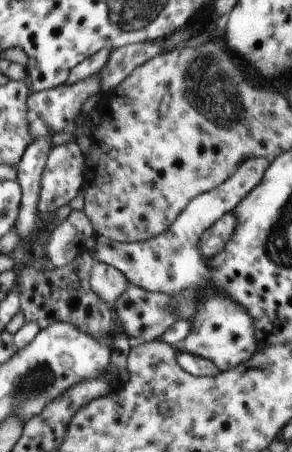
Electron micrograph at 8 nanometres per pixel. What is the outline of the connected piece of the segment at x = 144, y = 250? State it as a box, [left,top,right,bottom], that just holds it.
[85,158,271,372]

